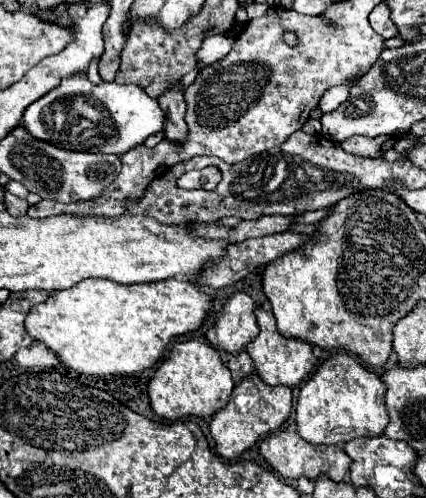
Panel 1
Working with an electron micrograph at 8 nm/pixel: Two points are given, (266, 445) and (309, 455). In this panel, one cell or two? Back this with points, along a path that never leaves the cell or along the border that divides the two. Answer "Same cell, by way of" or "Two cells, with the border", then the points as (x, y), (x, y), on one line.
Same cell, by way of (264, 450)

